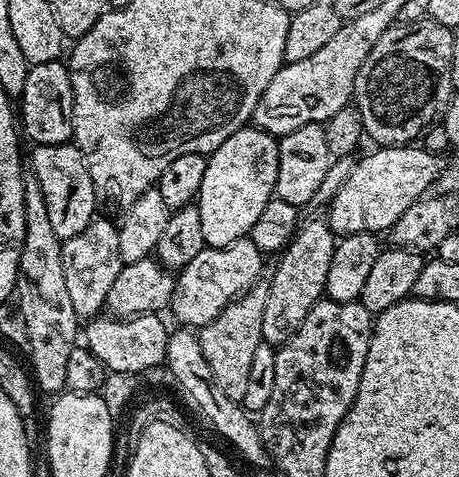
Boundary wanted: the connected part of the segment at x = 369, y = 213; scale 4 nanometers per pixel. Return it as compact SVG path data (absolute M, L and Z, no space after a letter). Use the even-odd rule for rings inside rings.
M381 146L370 156L365 156L349 172L349 177L333 192L333 200L327 206L327 223L334 237L350 236L360 232L381 234L381 231L392 229L403 212L415 201L430 191L429 187L441 176L440 155L431 153L423 146Z

